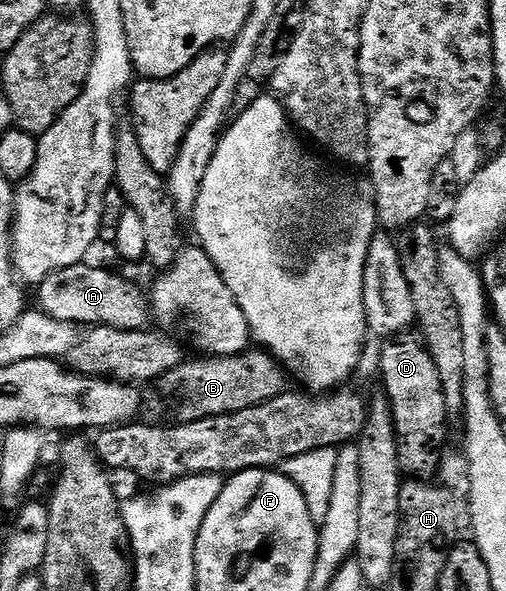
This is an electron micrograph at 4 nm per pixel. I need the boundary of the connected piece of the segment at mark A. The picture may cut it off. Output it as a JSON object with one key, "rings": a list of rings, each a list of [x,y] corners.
{"rings":[[[90,263],[64,267],[48,275],[36,287],[37,308],[56,321],[68,321],[77,327],[111,325],[117,329],[145,329],[151,323],[152,305],[130,281],[109,273],[106,269],[93,269]]]}

